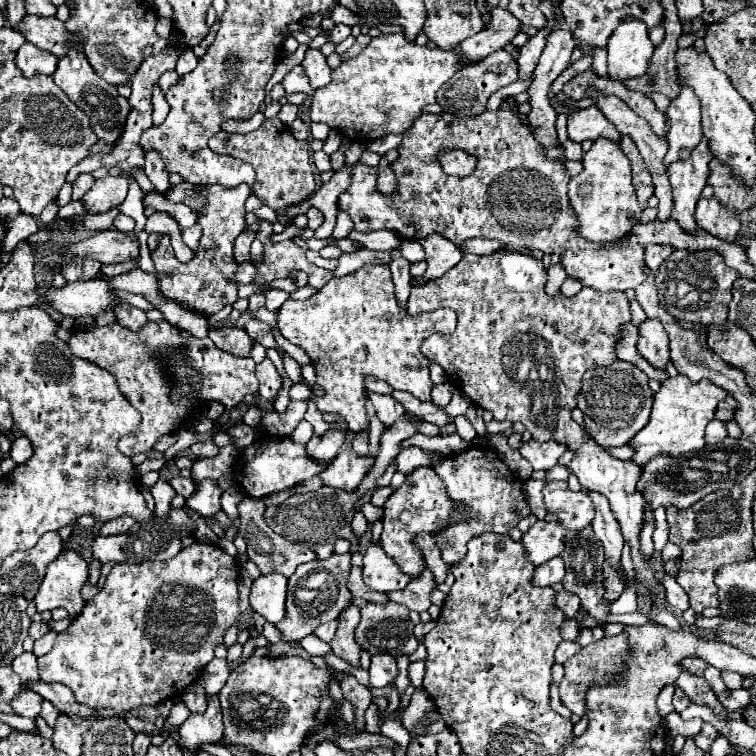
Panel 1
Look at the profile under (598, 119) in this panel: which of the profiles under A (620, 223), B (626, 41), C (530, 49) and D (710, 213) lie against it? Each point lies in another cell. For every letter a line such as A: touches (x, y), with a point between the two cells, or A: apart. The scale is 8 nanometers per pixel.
A: touches (606, 138)
B: apart
C: apart
D: apart

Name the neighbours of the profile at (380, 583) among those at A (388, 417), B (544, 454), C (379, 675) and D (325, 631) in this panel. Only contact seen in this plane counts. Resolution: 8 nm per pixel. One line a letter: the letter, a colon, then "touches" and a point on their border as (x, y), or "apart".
A: apart
B: apart
C: apart
D: apart

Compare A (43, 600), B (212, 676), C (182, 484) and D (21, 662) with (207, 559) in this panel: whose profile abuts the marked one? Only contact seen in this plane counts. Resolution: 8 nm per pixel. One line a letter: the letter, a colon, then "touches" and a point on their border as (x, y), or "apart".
A: touches (80, 613)
B: touches (202, 669)
C: apart
D: touches (37, 668)

